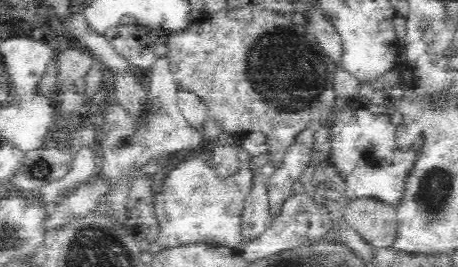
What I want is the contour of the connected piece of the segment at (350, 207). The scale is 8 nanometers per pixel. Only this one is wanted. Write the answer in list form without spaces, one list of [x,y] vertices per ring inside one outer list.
[[[361,197],[345,203],[346,226],[356,230],[369,244],[389,248],[397,234],[396,206]]]

